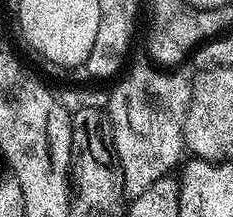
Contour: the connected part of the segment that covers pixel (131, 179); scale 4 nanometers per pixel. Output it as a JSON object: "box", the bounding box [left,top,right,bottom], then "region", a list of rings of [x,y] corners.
{"box":[108,63,190,198],"region":[[[131,63],[130,73],[128,68],[117,81],[119,84],[108,92],[108,115],[114,128],[114,145],[124,174],[126,194],[130,198],[144,194],[144,190],[161,176],[171,175],[172,168],[183,159],[182,127],[190,105],[189,79],[185,80],[178,70],[163,70],[153,63],[145,63]]]}

